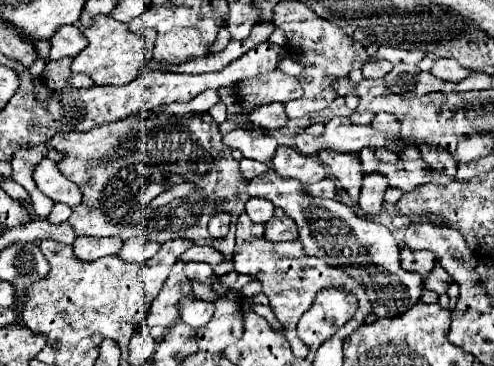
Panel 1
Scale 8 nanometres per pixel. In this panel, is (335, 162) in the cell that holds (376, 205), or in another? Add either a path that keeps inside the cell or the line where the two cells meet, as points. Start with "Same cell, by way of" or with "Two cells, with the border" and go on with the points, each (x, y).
Two cells, with the border (357, 203), (361, 189), (361, 180), (363, 180), (365, 174)

